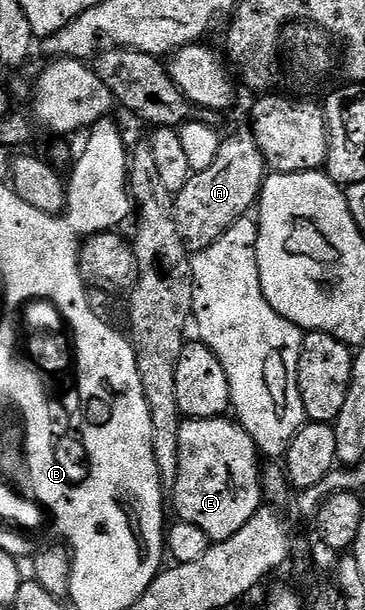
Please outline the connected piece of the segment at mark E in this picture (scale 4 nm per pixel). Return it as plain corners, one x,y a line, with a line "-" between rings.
217,417
214,419
189,419
185,418
180,424
178,433
178,477
170,487
170,503
176,506
179,522
196,525
208,535
212,543
221,543
262,506
262,460
261,452
250,437
246,428
232,417

